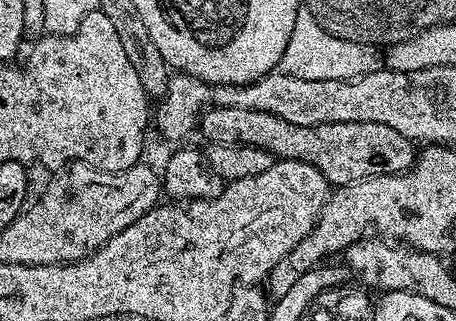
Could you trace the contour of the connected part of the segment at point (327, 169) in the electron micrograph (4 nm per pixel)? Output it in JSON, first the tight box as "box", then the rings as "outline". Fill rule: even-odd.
{"box":[198,107,418,188],"outline":[[[237,107],[207,108],[198,120],[198,128],[205,135],[208,143],[218,145],[250,145],[258,149],[266,149],[277,160],[293,159],[302,161],[306,165],[314,165],[322,177],[333,188],[345,187],[347,183],[357,183],[375,175],[397,175],[399,171],[406,171],[416,161],[418,154],[413,140],[402,137],[398,129],[390,129],[390,125],[378,125],[374,121],[350,121],[349,123],[331,123],[330,125],[290,125],[290,121],[282,121],[282,117],[274,117],[274,113],[262,113],[254,109],[238,109]]]}

